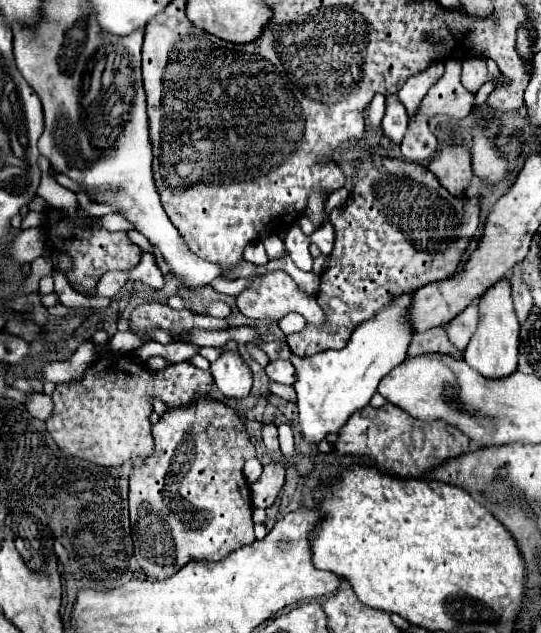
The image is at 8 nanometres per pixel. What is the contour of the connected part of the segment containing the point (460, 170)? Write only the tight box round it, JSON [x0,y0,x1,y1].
[428,145,472,199]

